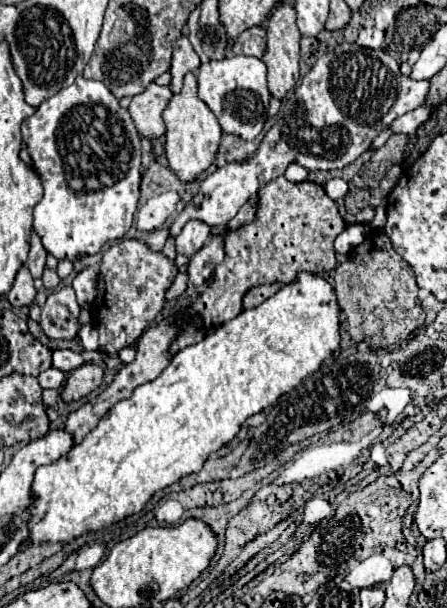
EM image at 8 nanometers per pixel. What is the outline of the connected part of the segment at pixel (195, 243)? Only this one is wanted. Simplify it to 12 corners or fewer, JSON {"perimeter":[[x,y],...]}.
{"perimeter":[[192,219],[176,237],[176,251],[192,257],[210,241],[210,227]]}

